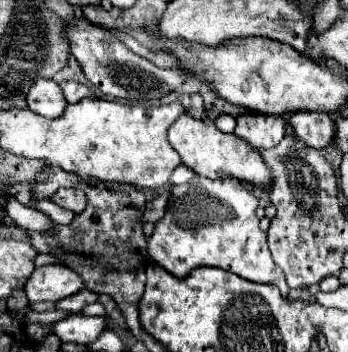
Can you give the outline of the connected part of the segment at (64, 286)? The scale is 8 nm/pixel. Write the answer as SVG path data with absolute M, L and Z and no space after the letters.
M65 265L37 267L25 285L29 301L59 301L81 291L83 279Z

